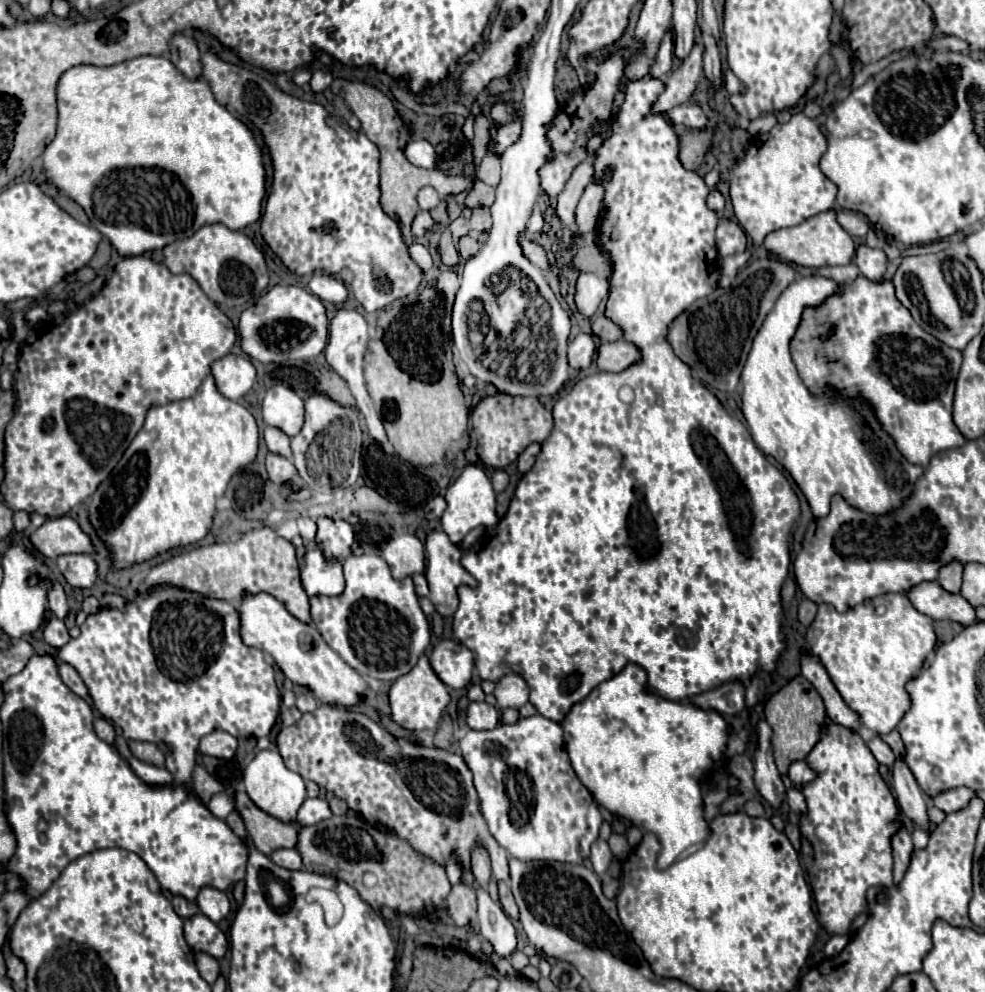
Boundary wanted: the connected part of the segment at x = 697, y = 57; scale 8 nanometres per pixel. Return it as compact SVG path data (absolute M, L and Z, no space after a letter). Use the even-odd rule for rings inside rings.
M695 43L691 55L683 61L683 65L673 71L673 75L665 81L665 91L659 95L657 103L653 105L653 113L667 113L669 109L683 105L691 99L699 77L703 73L703 47Z

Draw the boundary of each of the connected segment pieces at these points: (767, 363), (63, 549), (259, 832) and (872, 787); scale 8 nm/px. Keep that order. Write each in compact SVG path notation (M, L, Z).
M811 275L793 281L779 295L773 311L765 317L765 323L753 339L741 375L741 409L757 447L773 455L789 471L807 497L815 517L825 517L829 513L833 495L841 495L851 507L869 515L887 515L909 499L913 483L923 475L923 467L909 463L895 449L891 437L881 431L873 409L865 401L853 401L851 411L861 419L861 423L853 423L853 413L841 401L833 401L829 393L813 397L803 385L789 351L789 341L795 335L803 309L821 305L837 291L835 281Z
M71 517L47 519L29 535L29 541L33 549L47 559L57 559L65 553L93 553L89 537Z
M235 791L235 809L239 811L245 829L253 841L253 845L269 855L281 847L295 847L297 843L297 827L293 823L283 823L265 811L261 811L245 791Z
M823 723L821 739L805 761L817 777L801 789L807 801L807 811L799 815L801 861L809 873L821 927L829 935L847 935L853 919L865 913L867 889L893 885L891 837L905 823L877 771L877 759L857 731Z

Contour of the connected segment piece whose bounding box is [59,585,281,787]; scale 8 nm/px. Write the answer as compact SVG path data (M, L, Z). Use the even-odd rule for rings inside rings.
M173 585L151 587L151 591L147 595L135 595L135 599L127 601L123 609L109 609L109 607L99 609L97 613L93 613L85 619L85 623L81 625L81 635L77 639L71 639L65 647L61 647L59 659L77 669L77 673L81 675L85 685L89 687L89 693L93 697L97 711L105 719L111 719L115 725L119 723L125 739L167 743L169 745L170 754L166 757L165 768L173 775L173 783L181 783L185 787L191 787L191 775L193 775L193 769L196 765L197 745L199 745L199 739L203 735L207 735L215 729L221 729L221 731L231 733L233 737L249 737L249 735L267 737L271 727L275 725L275 719L277 719L279 707L281 707L281 697L279 697L279 689L275 685L273 667L269 663L265 663L263 651L247 647L243 643L241 633L239 633L239 611L235 609L235 605L231 605L229 601L221 601L221 599L205 599L205 595L185 591L183 587L173 587Z

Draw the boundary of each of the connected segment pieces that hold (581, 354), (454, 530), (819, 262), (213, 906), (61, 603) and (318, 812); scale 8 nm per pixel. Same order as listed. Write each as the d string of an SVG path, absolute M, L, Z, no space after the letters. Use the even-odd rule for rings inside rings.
M581 333L573 343L569 343L569 351L567 351L567 359L569 359L569 367L573 369L589 369L593 359L595 359L595 341L593 335L585 335Z
M467 465L461 471L461 475L455 479L455 483L447 487L445 499L447 499L447 509L441 517L441 527L453 543L463 541L463 537L479 525L497 525L497 521L499 521L499 517L495 513L495 491L493 491L491 481L485 475L485 471L477 465Z
M825 211L821 215L813 215L797 227L771 231L763 241L763 247L767 251L771 251L773 255L777 255L779 259L785 259L785 263L813 267L813 269L819 269L825 265L847 265L855 255L855 243L851 239L851 235L837 223L835 211Z
M203 887L197 895L197 905L203 915L207 915L213 923L219 923L229 913L229 899L223 891L213 887Z
M53 581L51 589L49 589L49 595L47 595L47 605L49 605L51 613L53 613L55 617L59 617L59 619L63 619L63 617L67 615L67 611L69 611L65 591L63 591L63 587L61 587L57 581Z
M315 797L307 798L301 805L296 818L299 826L309 826L329 819L333 813L329 809L329 803L324 798Z

